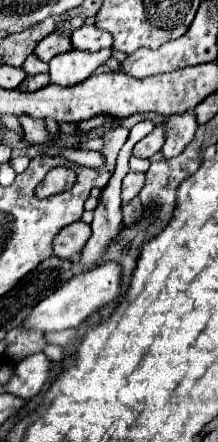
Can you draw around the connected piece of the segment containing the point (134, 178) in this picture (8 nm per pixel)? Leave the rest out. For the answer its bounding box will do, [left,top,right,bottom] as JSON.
[122,171,146,203]

